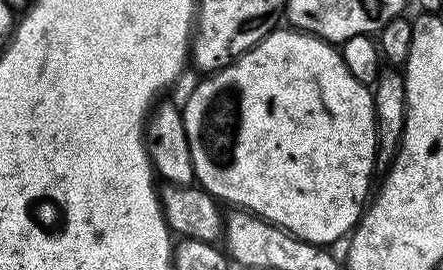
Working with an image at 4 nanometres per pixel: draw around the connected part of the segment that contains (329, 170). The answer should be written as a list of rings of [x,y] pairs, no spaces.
[[[286,28],[272,29],[249,52],[245,52],[235,62],[231,62],[224,70],[214,71],[204,82],[199,82],[191,90],[187,103],[182,103],[183,123],[187,133],[189,152],[195,169],[195,182],[206,190],[212,198],[231,208],[247,210],[251,214],[272,222],[275,226],[300,238],[302,242],[311,242],[315,246],[330,247],[330,242],[338,238],[346,239],[362,218],[365,203],[373,190],[371,173],[375,170],[375,99],[372,91],[355,79],[353,72],[345,68],[342,53],[332,43],[315,34],[305,34],[302,30]]]

